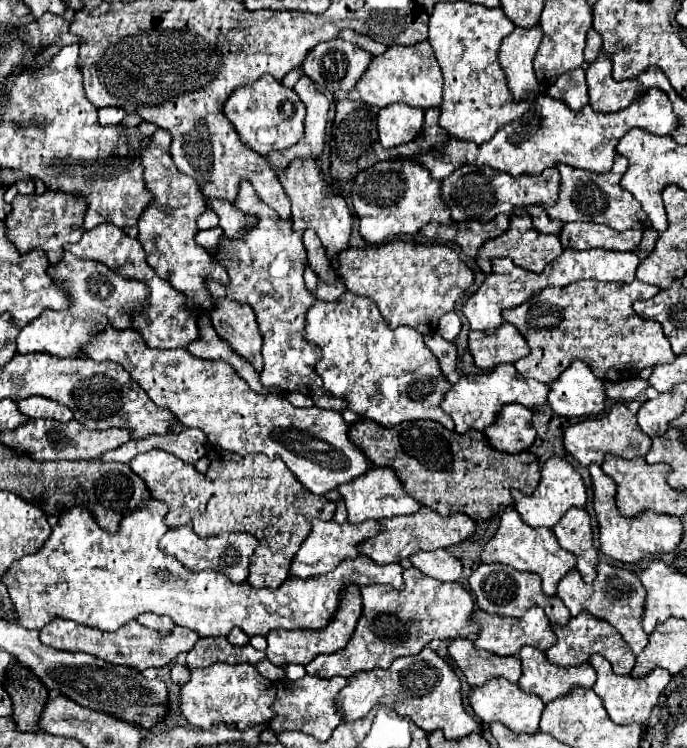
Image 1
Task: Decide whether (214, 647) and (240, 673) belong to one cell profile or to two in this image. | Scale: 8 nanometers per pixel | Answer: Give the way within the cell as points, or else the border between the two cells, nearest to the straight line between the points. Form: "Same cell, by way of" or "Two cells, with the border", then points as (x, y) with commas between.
Two cells, with the border (191, 671), (195, 669), (207, 668), (208, 666), (217, 663), (248, 663), (256, 667)

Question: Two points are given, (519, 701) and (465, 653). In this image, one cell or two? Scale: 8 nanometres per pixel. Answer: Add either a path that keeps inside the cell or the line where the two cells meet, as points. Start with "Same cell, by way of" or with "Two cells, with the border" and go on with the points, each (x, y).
Two cells, with the border (471, 687), (481, 686), (482, 684), (485, 684), (488, 680), (491, 680), (495, 677), (502, 677), (505, 678), (507, 681), (518, 683)

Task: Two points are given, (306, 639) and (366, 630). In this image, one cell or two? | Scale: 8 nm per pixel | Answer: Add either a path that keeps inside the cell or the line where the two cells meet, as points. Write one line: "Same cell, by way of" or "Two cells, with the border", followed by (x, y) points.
Two cells, with the border (305, 665), (314, 661), (314, 658), (317, 658), (320, 654), (337, 653), (338, 650), (346, 647), (362, 615), (361, 589)

